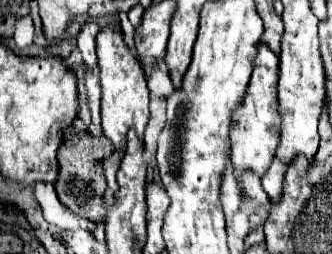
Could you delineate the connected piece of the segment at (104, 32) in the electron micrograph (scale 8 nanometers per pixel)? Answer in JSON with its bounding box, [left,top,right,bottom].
[96,26,150,184]

